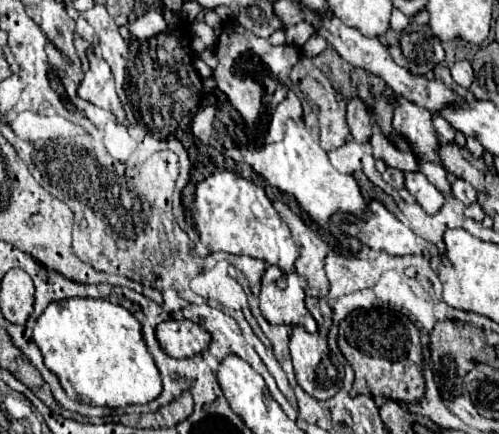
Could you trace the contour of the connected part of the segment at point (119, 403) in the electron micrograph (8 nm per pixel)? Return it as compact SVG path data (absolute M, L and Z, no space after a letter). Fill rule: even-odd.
M104 299L50 303L34 327L46 367L58 375L66 395L84 405L126 407L154 401L162 393L158 367L144 343L142 325L124 307Z

